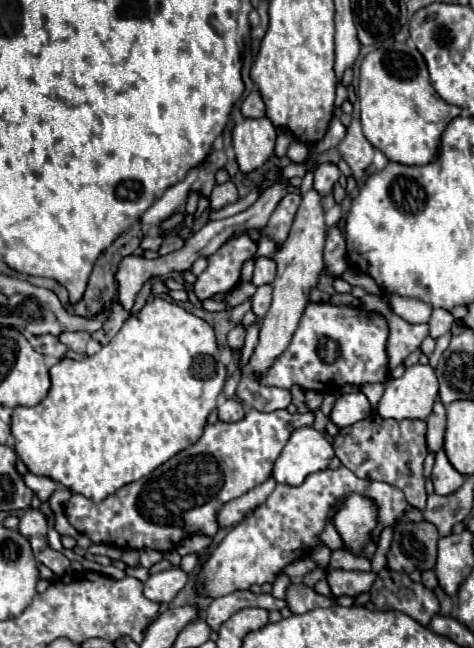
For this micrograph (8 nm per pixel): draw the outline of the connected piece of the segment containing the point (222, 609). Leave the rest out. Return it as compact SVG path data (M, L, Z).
M236 591L236 593L230 593L226 597L218 597L212 601L212 605L206 609L204 617L208 621L208 625L218 631L220 625L224 621L228 621L236 611L240 609L246 609L246 607L262 607L266 611L274 611L274 609L282 609L286 601L280 601L280 599L274 599L272 595L254 595L252 591Z

